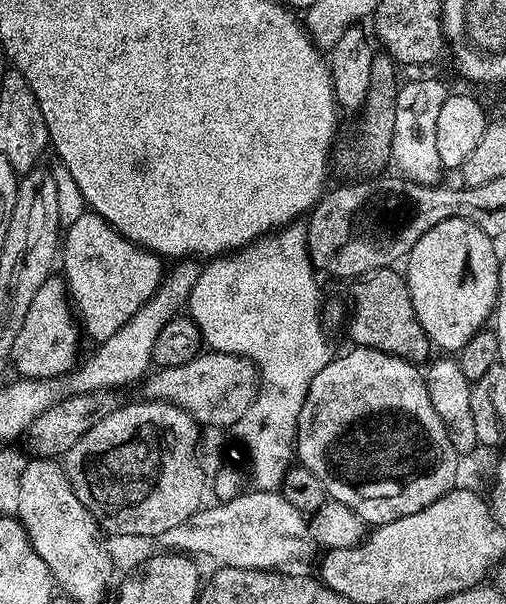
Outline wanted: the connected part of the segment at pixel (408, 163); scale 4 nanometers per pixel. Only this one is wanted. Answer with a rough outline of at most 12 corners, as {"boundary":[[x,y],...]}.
{"boundary":[[433,77],[400,86],[392,160],[436,186],[435,144],[447,88]]}

